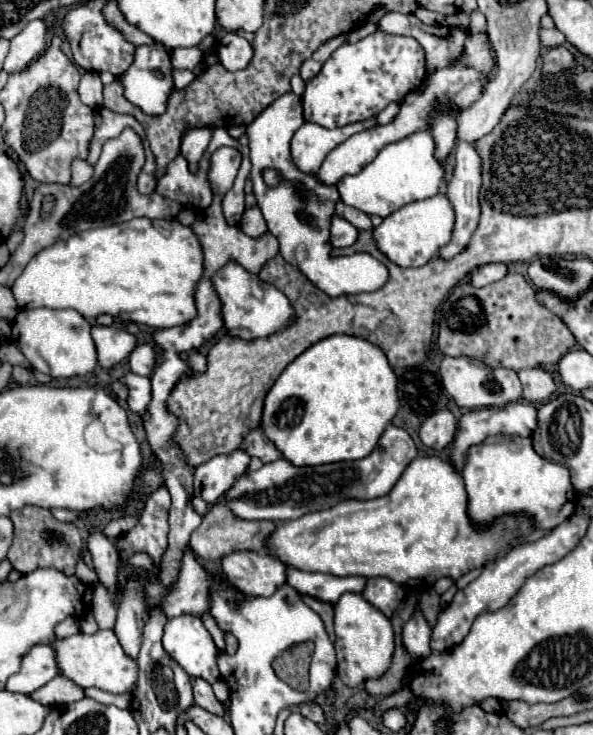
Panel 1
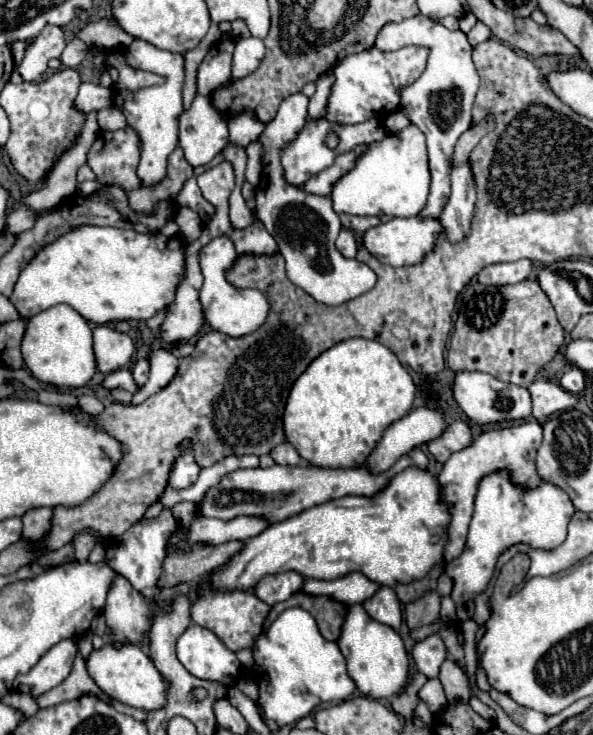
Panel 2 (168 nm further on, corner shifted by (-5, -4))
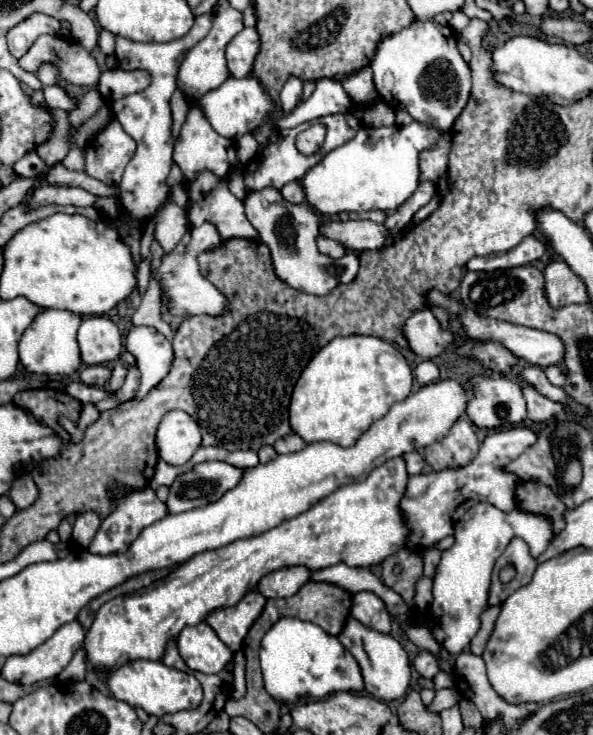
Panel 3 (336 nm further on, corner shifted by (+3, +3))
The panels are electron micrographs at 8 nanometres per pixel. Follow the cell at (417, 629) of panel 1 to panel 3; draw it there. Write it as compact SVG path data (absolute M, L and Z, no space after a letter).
M420 651L418 655L416 655L416 659L414 659L414 669L422 675L422 677L428 677L428 679L432 679L436 673L438 673L438 663L436 663L436 659L434 659L434 655L432 653L428 653L428 651Z

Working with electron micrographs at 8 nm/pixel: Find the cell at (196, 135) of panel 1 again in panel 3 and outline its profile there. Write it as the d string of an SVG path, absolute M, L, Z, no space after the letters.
M192 105L188 111L188 117L180 129L180 135L174 143L174 161L184 171L186 181L190 181L194 171L198 171L198 169L212 169L216 175L228 177L228 173L236 167L236 143L232 139L220 137L212 129L208 117L204 117L204 111L198 105Z

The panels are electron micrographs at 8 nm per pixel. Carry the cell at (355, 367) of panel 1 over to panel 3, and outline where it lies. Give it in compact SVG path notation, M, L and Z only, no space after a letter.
M374 335L334 337L312 357L296 381L288 421L306 443L332 441L340 447L352 447L376 419L384 417L396 401L406 399L410 391L412 371L392 343Z

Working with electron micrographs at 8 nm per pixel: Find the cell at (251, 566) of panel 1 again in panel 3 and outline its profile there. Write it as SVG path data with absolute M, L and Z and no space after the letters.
M284 567L276 573L266 573L258 581L258 591L270 597L290 597L294 595L306 581L310 579L310 571L306 567Z

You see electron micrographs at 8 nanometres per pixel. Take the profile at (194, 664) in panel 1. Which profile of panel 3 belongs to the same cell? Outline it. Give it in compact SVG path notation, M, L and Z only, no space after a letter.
M204 621L200 625L188 625L188 629L182 629L176 643L180 657L192 671L220 673L232 661L232 651Z

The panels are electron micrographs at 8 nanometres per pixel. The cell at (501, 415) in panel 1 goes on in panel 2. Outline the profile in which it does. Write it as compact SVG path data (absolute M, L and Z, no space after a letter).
M528 418L526 422L512 426L512 428L500 428L500 430L490 430L490 432L482 432L472 446L454 452L448 462L444 464L444 468L438 474L438 484L440 484L440 498L442 502L450 504L450 524L448 524L448 544L444 546L444 560L450 562L456 556L462 554L464 550L464 542L466 542L466 534L468 534L468 524L474 512L474 498L478 492L478 484L484 476L500 472L500 470L508 470L510 482L516 486L524 486L524 488L536 488L542 480L540 476L536 476L536 468L534 468L534 458L536 458L536 450L542 442L542 426L538 420Z

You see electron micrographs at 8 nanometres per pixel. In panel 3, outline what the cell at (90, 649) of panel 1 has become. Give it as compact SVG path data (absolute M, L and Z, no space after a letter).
M146 659L128 661L118 669L106 671L106 685L116 699L132 707L142 707L148 715L164 715L194 709L202 701L202 687L198 679L174 667L166 667L162 661L146 661Z

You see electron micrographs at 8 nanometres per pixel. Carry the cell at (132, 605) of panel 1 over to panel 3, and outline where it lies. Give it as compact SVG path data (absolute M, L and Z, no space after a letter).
M146 487L142 491L132 491L126 497L122 497L120 501L116 501L114 513L110 513L102 521L102 525L100 525L94 541L90 543L88 551L90 553L98 553L98 555L124 553L124 549L128 549L128 545L132 545L132 541L142 533L144 527L148 527L148 525L164 519L166 515L168 515L168 507L156 497L156 493L150 487Z

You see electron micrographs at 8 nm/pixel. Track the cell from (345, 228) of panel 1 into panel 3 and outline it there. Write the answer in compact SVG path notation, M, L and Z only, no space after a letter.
M324 235L318 237L318 251L324 253L324 255L328 255L328 257L334 257L334 259L346 255L344 245L340 245L338 241L332 241L330 237L324 237Z

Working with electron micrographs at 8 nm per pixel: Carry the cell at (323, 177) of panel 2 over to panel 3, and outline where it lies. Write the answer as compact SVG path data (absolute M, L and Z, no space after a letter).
M292 181L292 183L284 185L284 187L280 189L280 193L282 193L282 197L284 197L286 201L292 201L292 203L304 201L304 187L300 185L300 181Z

